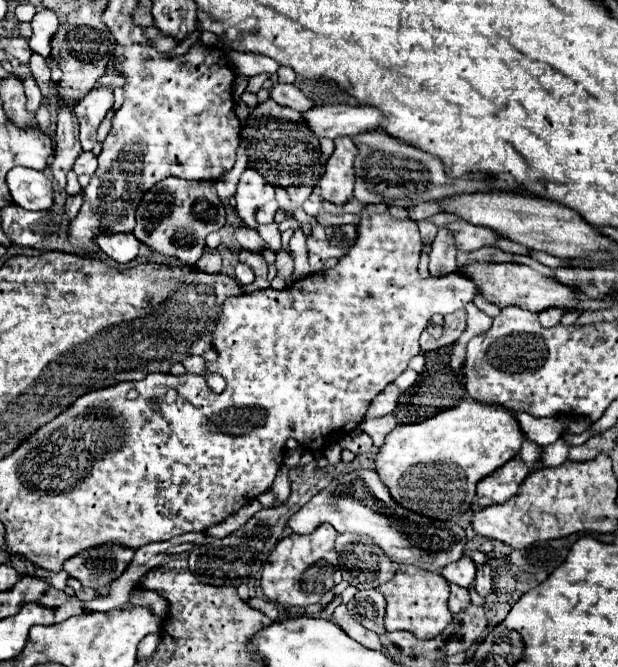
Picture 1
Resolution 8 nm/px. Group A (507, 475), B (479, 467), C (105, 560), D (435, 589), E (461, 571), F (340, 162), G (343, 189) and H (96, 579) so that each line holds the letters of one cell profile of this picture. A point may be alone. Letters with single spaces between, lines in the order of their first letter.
A
B
C H
D
E
F G

